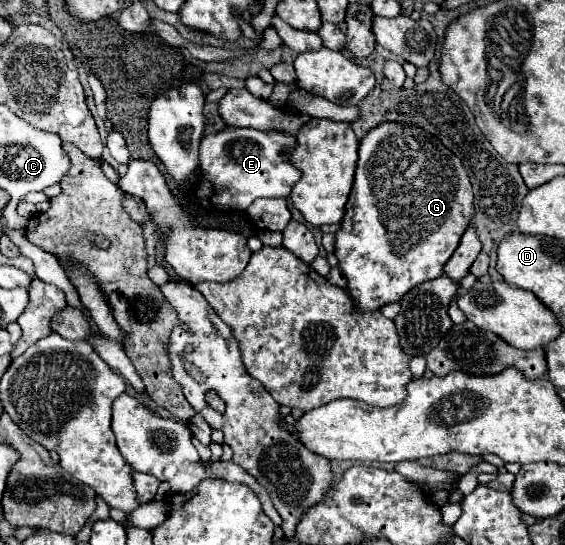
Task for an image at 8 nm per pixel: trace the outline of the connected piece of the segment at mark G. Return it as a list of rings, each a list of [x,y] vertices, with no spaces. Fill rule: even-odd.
[[[391,122],[391,124],[381,124],[381,126],[373,128],[361,140],[357,172],[355,172],[355,184],[353,184],[353,190],[351,190],[351,196],[349,196],[349,202],[347,202],[345,210],[347,212],[343,216],[341,230],[335,234],[335,256],[339,260],[339,268],[343,270],[343,274],[347,278],[347,294],[351,296],[351,300],[355,304],[355,312],[375,312],[375,310],[379,310],[385,304],[399,302],[411,288],[419,286],[421,282],[435,280],[437,276],[443,274],[443,264],[451,258],[451,254],[455,252],[455,248],[457,248],[457,244],[459,244],[459,240],[463,236],[463,232],[467,230],[467,226],[471,222],[471,216],[473,216],[473,190],[471,190],[471,182],[467,178],[467,172],[465,172],[461,160],[453,152],[449,152],[435,136],[427,134],[423,128]],[[349,212],[353,212],[353,216],[351,216],[353,218],[353,230],[349,230],[345,226],[347,224],[345,218],[349,216]]]

